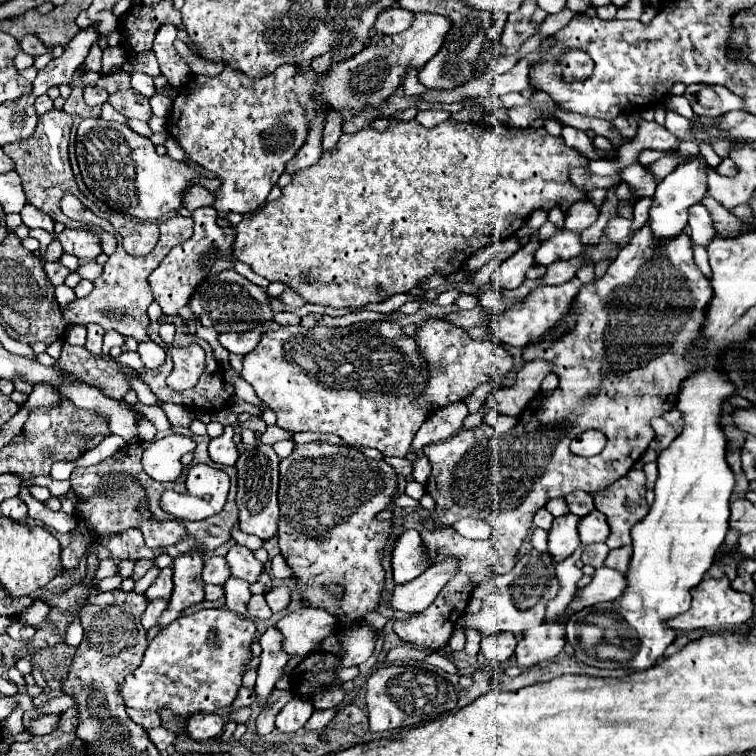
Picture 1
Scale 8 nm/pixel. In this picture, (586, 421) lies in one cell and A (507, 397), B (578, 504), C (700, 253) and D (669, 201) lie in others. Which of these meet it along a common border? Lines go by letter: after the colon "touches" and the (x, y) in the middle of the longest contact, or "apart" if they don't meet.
A: touches (545, 358)
B: touches (579, 491)
C: touches (696, 264)
D: touches (660, 238)

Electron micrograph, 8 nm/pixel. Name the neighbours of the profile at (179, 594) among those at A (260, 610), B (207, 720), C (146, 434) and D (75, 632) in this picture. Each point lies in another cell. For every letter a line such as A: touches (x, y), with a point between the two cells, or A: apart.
A: apart
B: apart
C: apart
D: apart

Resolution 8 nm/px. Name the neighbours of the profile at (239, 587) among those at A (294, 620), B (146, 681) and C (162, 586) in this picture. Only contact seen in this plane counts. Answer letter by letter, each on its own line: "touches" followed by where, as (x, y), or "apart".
A: apart
B: touches (235, 612)
C: apart

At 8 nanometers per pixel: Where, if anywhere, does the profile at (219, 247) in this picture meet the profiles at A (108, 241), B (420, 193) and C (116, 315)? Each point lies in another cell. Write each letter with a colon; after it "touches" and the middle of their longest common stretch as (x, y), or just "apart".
A: apart
B: touches (234, 244)
C: touches (165, 256)

